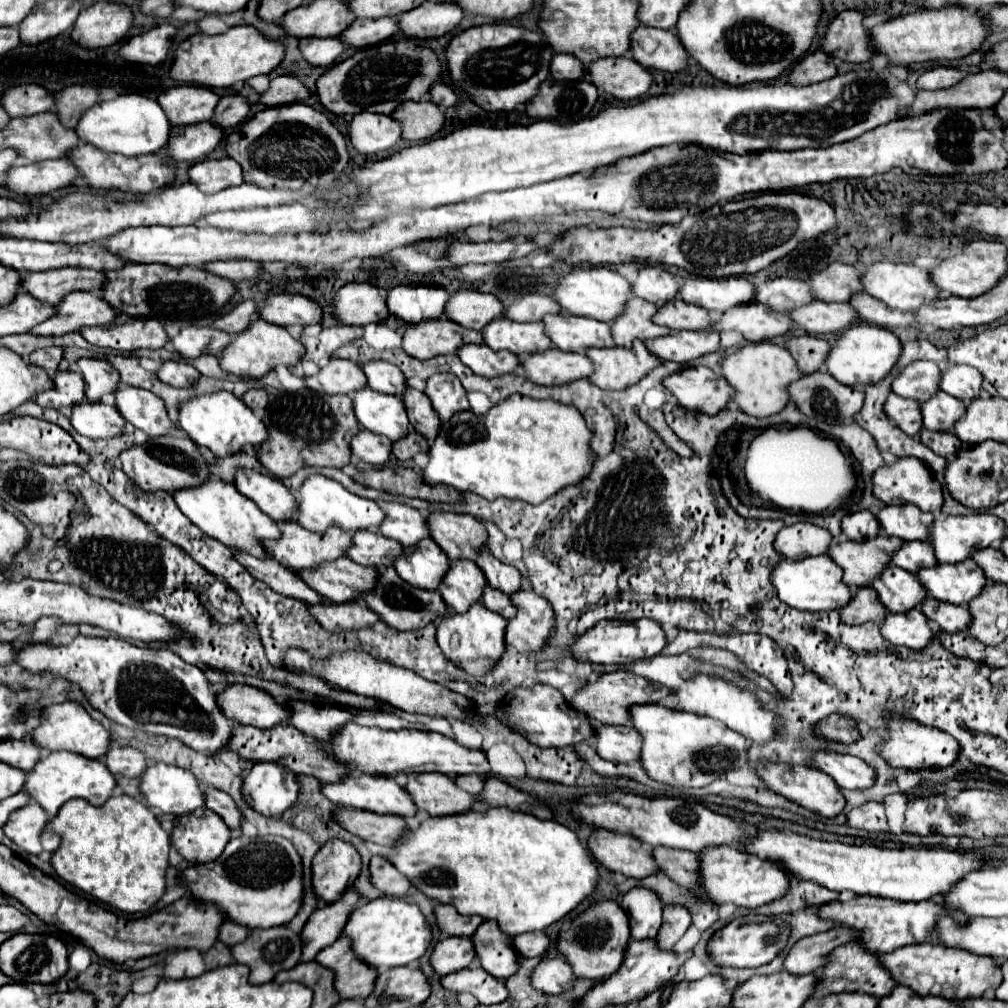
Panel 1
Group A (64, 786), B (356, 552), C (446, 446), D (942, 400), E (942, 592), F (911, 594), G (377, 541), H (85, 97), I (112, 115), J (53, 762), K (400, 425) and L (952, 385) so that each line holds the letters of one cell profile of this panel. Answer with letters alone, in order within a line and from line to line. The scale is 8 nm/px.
A J
B G
C
D
E
F
H
I
K
L

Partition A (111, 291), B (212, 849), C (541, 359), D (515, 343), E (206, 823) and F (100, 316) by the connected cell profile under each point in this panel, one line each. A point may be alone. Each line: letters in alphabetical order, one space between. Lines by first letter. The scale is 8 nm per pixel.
A
B E
C
D
F

